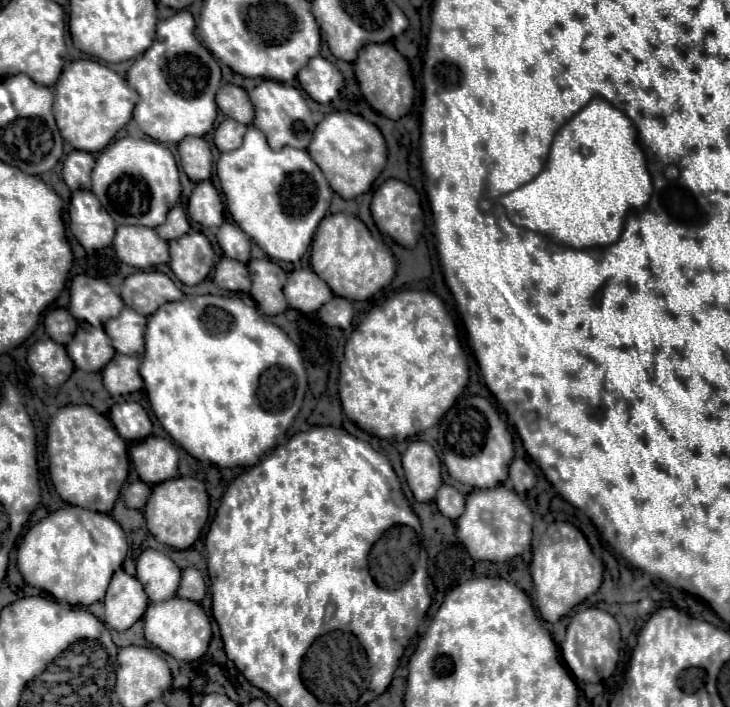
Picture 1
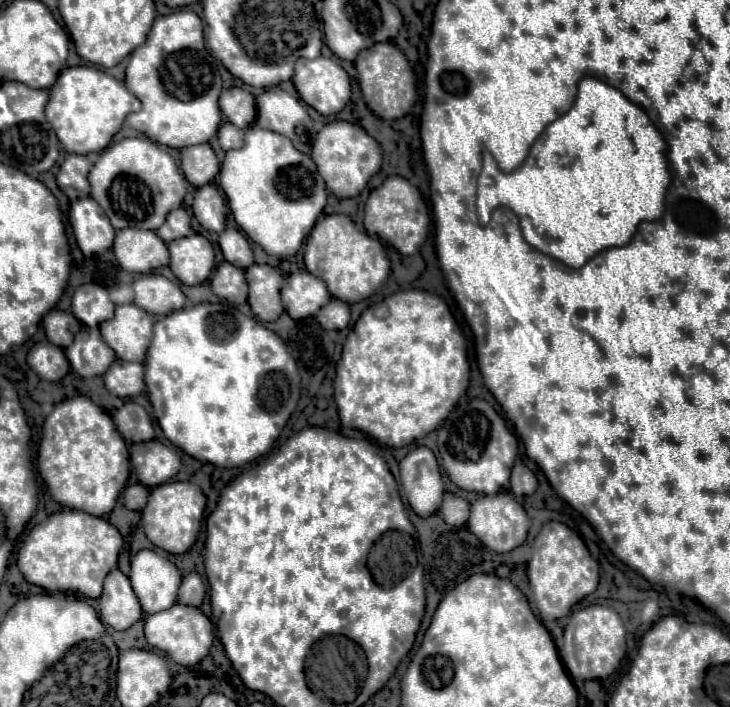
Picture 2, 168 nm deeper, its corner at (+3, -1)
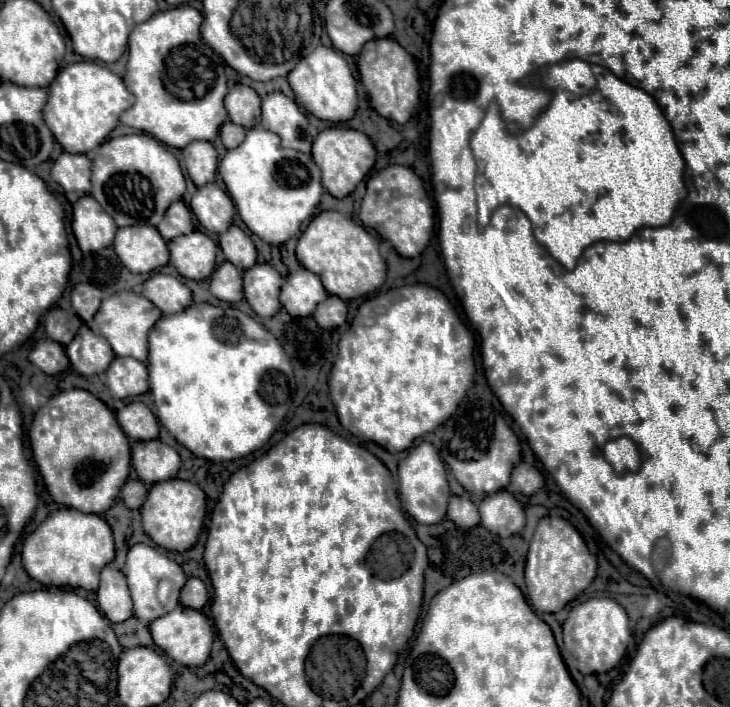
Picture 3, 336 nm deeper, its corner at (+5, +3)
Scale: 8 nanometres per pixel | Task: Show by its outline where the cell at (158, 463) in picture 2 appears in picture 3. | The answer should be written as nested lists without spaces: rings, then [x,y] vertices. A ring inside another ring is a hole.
[[[159,439],[133,443],[133,467],[143,483],[173,479],[179,471],[179,453]]]

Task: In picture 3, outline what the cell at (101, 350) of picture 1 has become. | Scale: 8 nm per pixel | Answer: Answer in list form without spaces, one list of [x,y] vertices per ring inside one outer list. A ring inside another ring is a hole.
[[[87,325],[79,329],[75,341],[71,341],[71,345],[67,345],[65,349],[71,359],[71,367],[81,375],[103,373],[115,357],[111,345],[103,337],[95,335]]]

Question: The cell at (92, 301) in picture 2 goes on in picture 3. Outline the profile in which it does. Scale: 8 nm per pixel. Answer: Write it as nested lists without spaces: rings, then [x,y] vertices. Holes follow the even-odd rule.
[[[81,283],[81,285],[73,287],[73,291],[71,291],[73,309],[85,323],[93,321],[93,315],[97,313],[101,299],[103,299],[101,289],[97,289],[95,285],[89,285],[89,283]]]

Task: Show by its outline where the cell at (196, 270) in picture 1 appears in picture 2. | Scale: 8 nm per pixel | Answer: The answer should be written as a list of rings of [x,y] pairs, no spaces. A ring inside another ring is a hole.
[[[189,235],[167,243],[171,253],[171,271],[183,285],[201,285],[213,265],[215,253],[211,243],[203,235]]]

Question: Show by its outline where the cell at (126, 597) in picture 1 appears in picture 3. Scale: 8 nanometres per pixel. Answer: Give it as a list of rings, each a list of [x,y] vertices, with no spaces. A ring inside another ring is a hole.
[[[107,565],[101,571],[97,603],[111,623],[121,623],[133,615],[133,601],[129,595],[129,587],[125,575],[119,569]]]

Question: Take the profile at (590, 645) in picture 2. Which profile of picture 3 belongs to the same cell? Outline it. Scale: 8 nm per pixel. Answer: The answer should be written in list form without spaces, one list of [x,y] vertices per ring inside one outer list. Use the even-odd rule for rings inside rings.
[[[595,597],[574,606],[562,628],[565,645],[565,650],[562,651],[563,660],[568,666],[569,660],[574,659],[573,664],[577,664],[583,675],[613,669],[623,659],[627,645],[631,641],[629,617],[625,609],[609,597]]]

